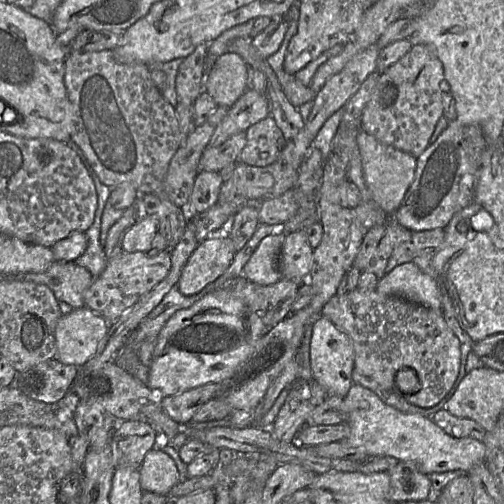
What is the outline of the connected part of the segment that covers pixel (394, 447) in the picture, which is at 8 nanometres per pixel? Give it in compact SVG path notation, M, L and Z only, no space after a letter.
M353 383L348 394L343 399L342 410L350 428L349 436L340 441L346 441L348 445L361 450L371 456L392 457L399 462L413 464L420 472L430 475L448 471L462 471L468 473L475 465L485 463L486 447L473 438L455 438L448 435L438 427L431 418L419 414L401 412L385 403L367 388Z

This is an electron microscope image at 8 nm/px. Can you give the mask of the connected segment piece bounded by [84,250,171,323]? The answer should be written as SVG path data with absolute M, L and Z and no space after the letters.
M163 250L155 255L145 252L121 251L111 259L103 272L93 279L84 294L84 306L102 316L108 323L118 320L131 309L142 296L151 291L169 273L171 251Z

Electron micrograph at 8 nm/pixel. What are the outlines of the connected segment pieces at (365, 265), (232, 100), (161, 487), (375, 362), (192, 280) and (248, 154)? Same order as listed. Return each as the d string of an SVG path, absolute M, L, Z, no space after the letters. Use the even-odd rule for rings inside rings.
M388 215L385 221L366 231L363 236L362 246L353 261L353 266L361 272L371 272L375 274L377 278L381 278L385 275L384 270L393 250L399 244L409 240L411 233L409 229L403 227L396 221L394 215Z
M225 53L213 63L205 91L218 106L231 108L248 89L248 69L238 54Z
M157 448L147 452L139 468L139 474L143 492L167 495L180 482L175 462Z
M356 287L347 294L332 296L324 304L321 314L351 339L354 369L410 404L431 408L452 389L459 373L460 343L447 326L442 311L426 308L400 296L381 295ZM403 368L416 372L421 384L417 393L405 394L397 387L395 375Z
M227 229L225 232L212 235L200 242L182 269L176 284L179 291L186 296L195 295L201 292L206 286L216 281L224 274L236 253L237 251L232 240L227 236Z
M268 116L250 126L246 131L246 144L238 161L253 167L266 167L280 156L285 139L275 120Z

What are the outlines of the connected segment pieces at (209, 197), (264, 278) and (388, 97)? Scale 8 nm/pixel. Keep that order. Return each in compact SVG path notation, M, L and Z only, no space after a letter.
M199 171L186 207L189 216L203 213L214 206L218 202L222 183L219 172Z
M281 233L265 237L245 264L242 275L260 285L272 285L281 280L278 260L283 242Z
M424 44L413 45L406 55L380 73L362 112L361 131L417 158L429 146L429 139L443 114L444 79L443 64L435 52Z

